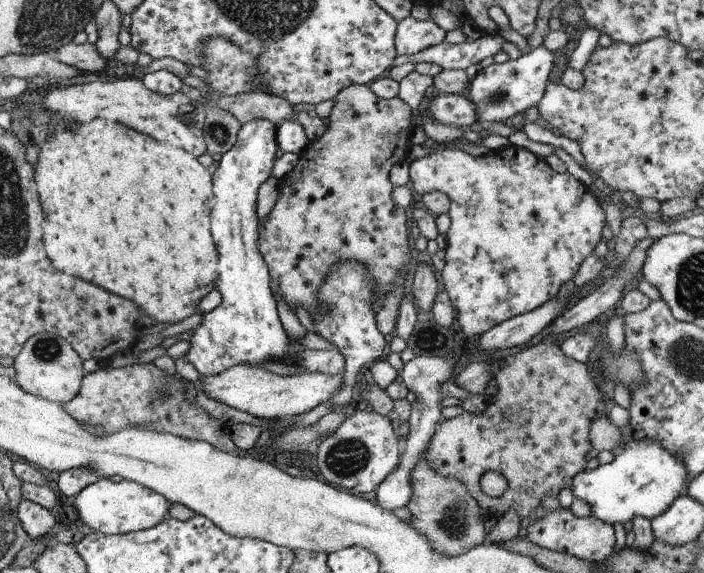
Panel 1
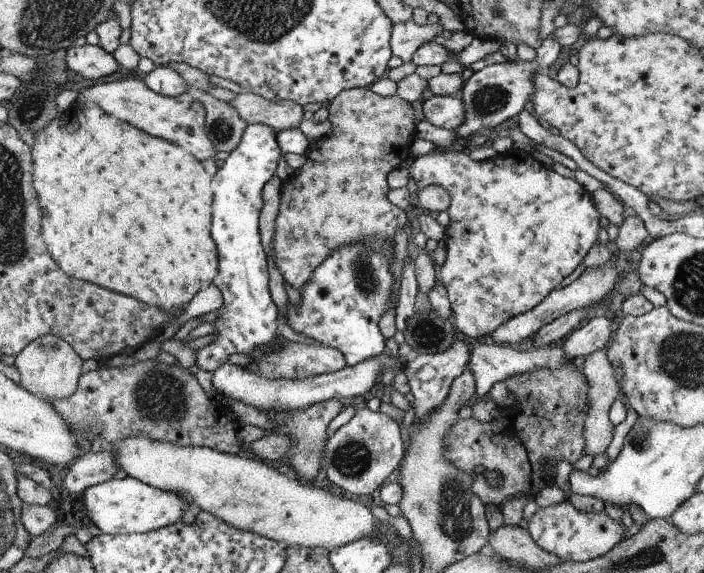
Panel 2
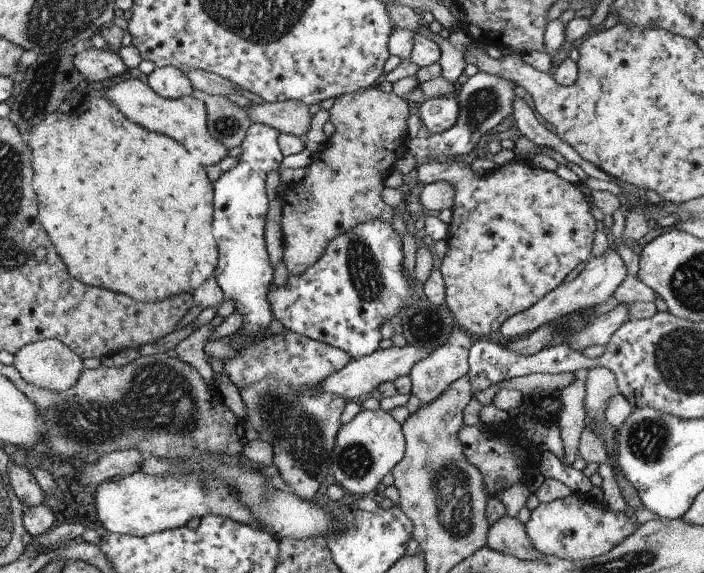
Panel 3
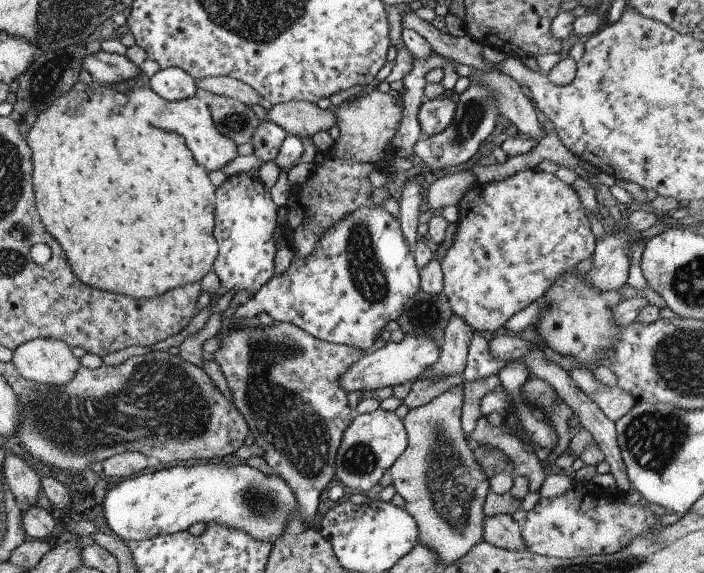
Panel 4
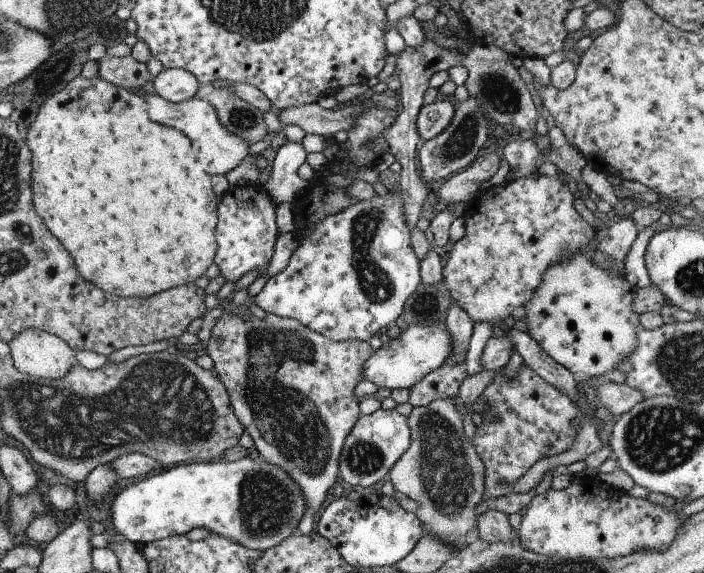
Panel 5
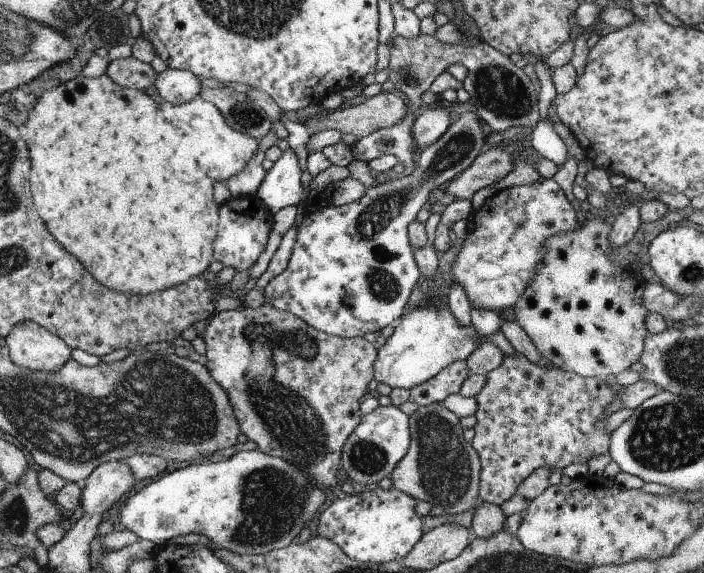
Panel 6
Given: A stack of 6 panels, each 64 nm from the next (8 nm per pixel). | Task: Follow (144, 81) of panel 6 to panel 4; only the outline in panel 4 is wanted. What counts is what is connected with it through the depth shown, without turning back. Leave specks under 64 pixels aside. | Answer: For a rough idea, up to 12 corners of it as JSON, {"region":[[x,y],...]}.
{"region":[[97,51],[81,68],[103,85],[141,78],[125,55]]}

